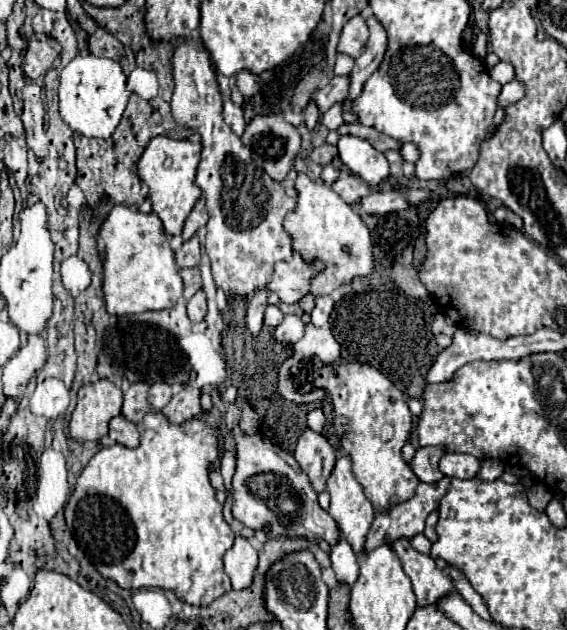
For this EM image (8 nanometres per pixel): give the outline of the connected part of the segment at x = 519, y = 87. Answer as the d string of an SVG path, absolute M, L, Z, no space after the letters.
M514 79L514 81L510 81L510 83L506 83L506 85L502 87L498 105L500 105L500 107L508 107L508 105L512 105L512 103L518 103L524 95L526 95L524 85L522 85L518 79Z

